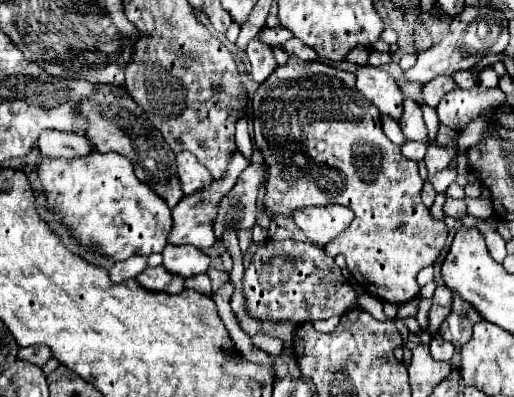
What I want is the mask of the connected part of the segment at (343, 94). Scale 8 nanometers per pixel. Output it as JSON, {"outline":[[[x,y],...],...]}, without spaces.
{"outline":[[[289,58],[285,66],[279,66],[253,94],[251,110],[255,122],[255,144],[263,152],[269,164],[265,206],[271,218],[275,214],[289,216],[291,210],[301,206],[341,204],[355,212],[353,222],[323,250],[329,256],[343,254],[347,268],[369,294],[393,302],[405,304],[419,294],[417,274],[421,268],[435,264],[445,248],[449,228],[445,222],[435,220],[421,202],[423,180],[417,170],[417,162],[405,158],[383,132],[381,112],[361,92],[357,92],[357,76],[321,62],[303,62]]]}

